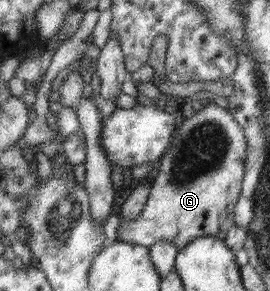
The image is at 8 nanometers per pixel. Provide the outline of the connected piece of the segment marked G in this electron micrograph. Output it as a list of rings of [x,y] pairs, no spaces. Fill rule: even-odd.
[[[211,101],[196,112],[187,111],[186,119],[175,129],[172,144],[158,159],[152,185],[143,212],[133,220],[120,219],[117,241],[150,247],[157,241],[171,241],[183,248],[198,237],[218,237],[224,239],[228,230],[235,224],[235,207],[241,194],[245,172],[247,141],[244,130],[226,108]]]

